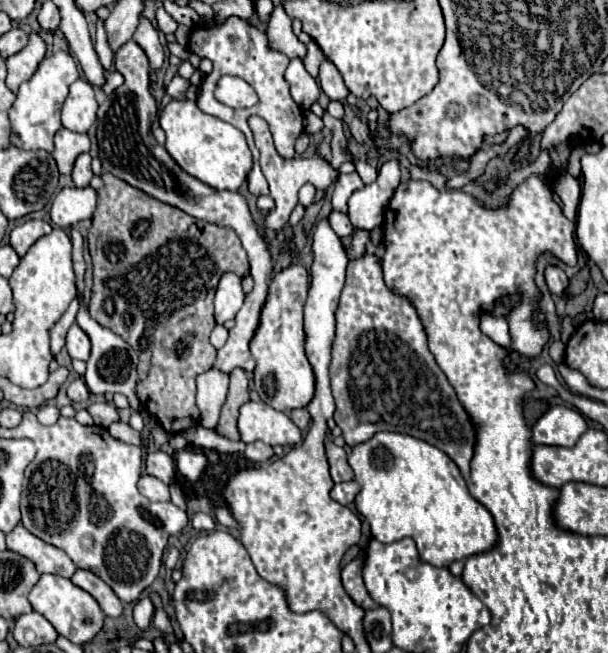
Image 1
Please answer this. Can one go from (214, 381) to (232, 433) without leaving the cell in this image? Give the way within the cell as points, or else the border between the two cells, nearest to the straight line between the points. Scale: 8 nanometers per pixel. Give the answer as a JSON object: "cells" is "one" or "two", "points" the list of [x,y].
{"cells":"two","points":[[222,422],[223,407],[228,394],[228,387],[230,386],[230,375]]}

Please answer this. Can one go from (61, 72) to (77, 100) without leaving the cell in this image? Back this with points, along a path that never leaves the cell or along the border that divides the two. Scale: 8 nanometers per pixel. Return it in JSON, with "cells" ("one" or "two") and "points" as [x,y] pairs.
{"cells":"two","points":[[62,127],[61,110],[63,104],[65,103],[67,96],[69,95],[70,85],[80,78]]}

